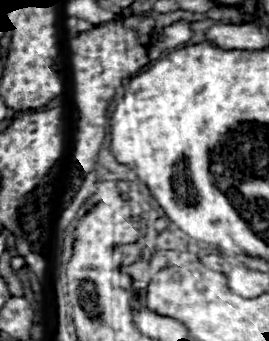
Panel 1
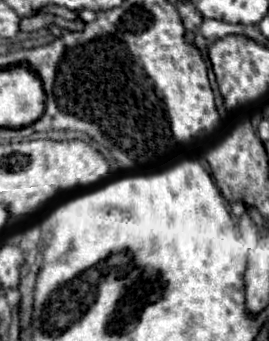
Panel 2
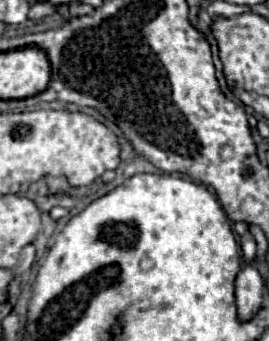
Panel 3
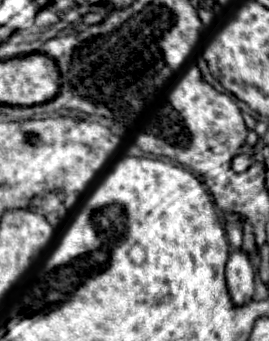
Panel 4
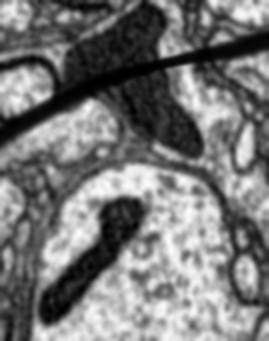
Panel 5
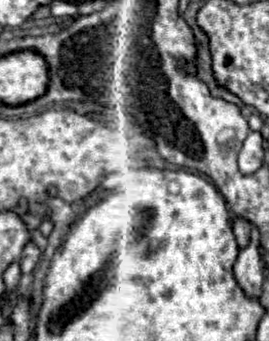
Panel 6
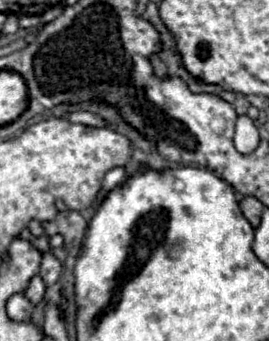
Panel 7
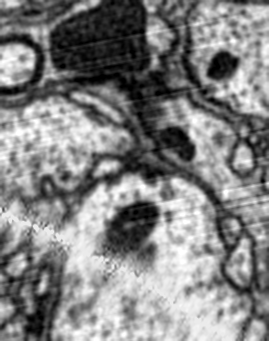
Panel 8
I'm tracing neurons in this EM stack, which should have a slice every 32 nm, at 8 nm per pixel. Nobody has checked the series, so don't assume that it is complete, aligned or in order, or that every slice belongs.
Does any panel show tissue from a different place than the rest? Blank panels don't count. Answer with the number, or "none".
none

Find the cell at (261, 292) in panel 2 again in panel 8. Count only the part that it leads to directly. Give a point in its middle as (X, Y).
(239, 268)

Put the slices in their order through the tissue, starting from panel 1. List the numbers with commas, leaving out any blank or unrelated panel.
1, 2, 3, 4, 5, 6, 7, 8

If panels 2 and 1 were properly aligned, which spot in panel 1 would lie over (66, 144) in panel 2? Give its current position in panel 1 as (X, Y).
(73, 244)

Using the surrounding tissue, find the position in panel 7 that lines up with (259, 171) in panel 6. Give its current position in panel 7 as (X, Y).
(257, 149)

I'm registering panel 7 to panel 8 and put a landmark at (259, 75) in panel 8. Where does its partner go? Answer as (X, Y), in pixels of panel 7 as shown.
(243, 52)

